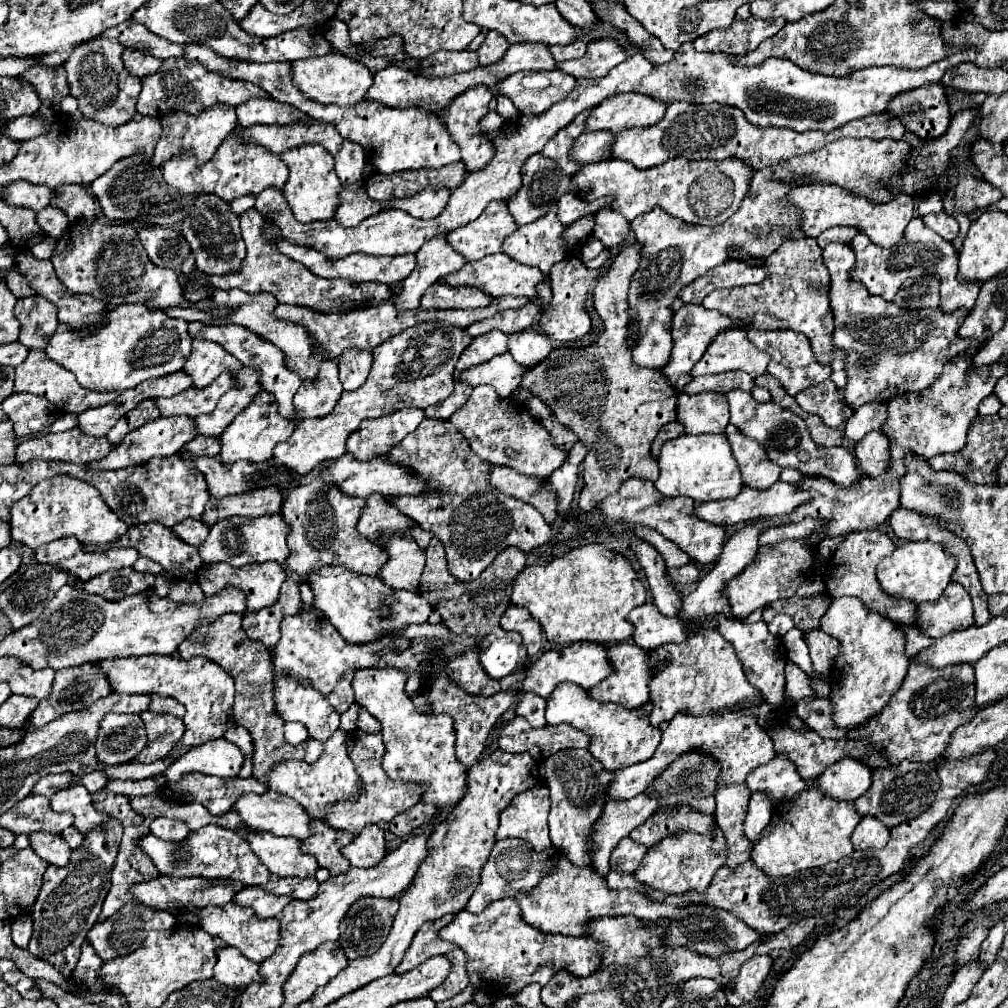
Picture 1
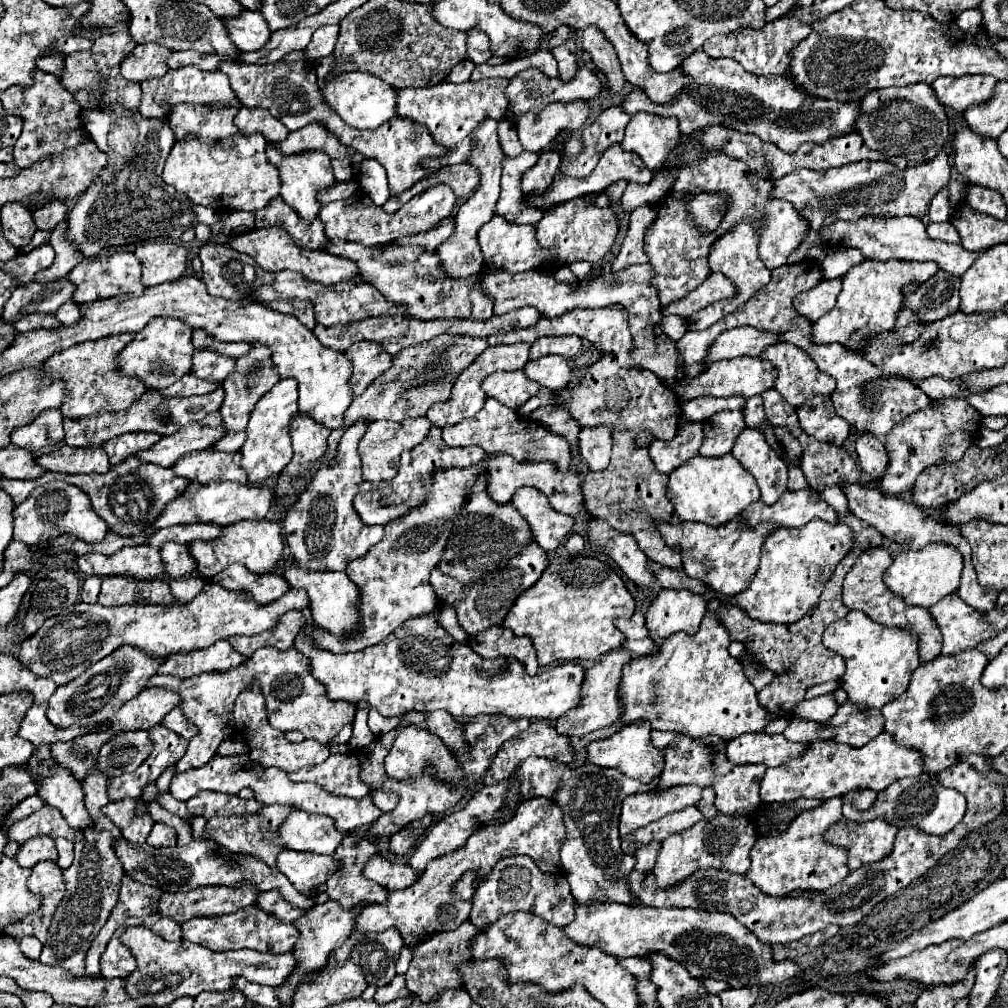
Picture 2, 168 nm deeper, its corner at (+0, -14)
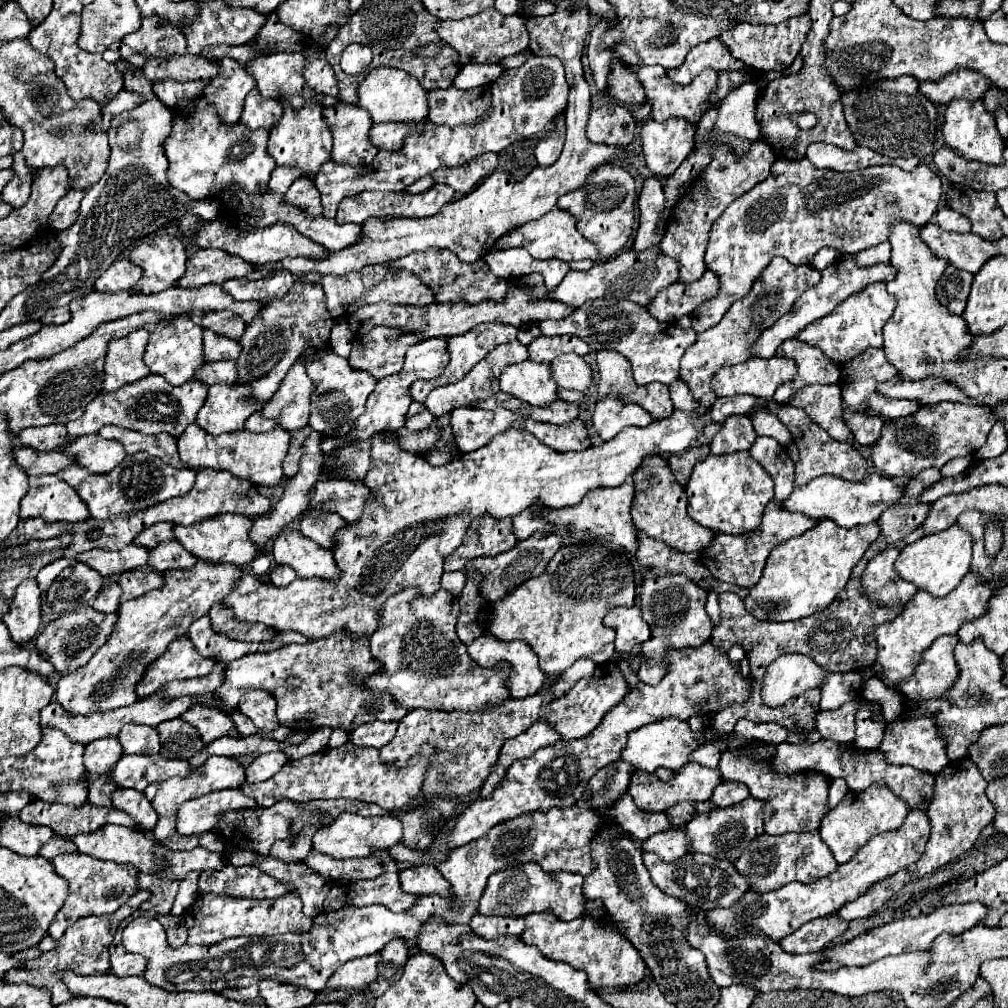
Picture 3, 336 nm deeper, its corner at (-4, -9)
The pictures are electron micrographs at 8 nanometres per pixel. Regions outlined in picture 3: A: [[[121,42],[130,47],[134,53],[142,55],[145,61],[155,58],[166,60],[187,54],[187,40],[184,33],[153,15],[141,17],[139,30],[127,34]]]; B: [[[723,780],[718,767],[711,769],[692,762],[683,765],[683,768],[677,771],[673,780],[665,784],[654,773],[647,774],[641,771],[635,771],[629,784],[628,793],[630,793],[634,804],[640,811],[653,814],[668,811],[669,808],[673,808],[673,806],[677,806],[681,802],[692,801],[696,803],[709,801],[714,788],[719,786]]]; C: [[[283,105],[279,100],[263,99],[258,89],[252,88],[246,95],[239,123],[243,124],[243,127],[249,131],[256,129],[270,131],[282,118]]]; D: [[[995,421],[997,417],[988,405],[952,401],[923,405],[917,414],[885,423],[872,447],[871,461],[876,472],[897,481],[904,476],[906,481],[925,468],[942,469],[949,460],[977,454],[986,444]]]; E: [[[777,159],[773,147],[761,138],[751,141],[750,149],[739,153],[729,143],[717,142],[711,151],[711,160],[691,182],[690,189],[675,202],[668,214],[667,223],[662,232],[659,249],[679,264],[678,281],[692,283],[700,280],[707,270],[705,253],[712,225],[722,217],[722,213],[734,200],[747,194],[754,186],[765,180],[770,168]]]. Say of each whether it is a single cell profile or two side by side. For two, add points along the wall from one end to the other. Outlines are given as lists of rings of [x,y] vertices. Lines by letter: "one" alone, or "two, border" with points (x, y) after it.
A: one
B: one
C: one
D: one
E: one

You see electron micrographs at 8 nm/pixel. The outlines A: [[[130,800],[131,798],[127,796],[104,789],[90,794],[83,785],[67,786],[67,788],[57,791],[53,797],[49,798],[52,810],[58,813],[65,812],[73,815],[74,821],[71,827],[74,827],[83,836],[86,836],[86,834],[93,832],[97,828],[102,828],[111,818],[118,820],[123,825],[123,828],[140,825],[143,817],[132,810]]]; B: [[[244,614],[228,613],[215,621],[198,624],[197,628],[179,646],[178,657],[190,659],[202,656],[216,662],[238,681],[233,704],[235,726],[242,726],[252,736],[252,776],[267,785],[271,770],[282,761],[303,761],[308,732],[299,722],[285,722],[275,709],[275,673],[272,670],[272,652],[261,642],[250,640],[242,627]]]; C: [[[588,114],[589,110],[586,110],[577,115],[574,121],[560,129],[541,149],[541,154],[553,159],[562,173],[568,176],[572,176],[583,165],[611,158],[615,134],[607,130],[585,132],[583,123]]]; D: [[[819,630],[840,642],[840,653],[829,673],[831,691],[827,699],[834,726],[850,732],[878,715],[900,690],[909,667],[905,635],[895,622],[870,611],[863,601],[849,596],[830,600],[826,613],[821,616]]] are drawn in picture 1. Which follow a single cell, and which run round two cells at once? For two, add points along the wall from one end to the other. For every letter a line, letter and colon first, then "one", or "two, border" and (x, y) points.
A: two, border (91, 794), (93, 806), (110, 818)
B: two, border (285, 722), (283, 725), (283, 737), (291, 744), (304, 744)
C: two, border (585, 132), (582, 132), (573, 141), (567, 152), (570, 158), (581, 165)
D: one

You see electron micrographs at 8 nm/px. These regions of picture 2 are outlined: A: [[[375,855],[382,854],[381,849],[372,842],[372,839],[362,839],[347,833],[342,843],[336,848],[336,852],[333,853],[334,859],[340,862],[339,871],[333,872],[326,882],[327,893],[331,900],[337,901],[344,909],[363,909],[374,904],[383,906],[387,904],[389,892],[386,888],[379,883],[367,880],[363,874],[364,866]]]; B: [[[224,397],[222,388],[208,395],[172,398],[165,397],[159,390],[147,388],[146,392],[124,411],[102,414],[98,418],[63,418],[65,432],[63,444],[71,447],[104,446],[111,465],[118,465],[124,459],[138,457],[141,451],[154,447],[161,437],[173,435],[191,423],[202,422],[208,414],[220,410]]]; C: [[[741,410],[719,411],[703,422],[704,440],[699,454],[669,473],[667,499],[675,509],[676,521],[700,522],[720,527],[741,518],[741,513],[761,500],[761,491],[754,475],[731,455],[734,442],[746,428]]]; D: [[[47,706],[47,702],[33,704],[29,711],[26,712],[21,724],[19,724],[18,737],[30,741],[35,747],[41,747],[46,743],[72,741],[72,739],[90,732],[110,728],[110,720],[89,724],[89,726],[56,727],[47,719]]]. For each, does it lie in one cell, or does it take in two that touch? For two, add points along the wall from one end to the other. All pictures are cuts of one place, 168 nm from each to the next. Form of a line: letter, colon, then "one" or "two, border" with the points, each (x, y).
A: one
B: two, border (161, 436), (157, 432), (150, 431), (124, 432), (110, 438), (104, 445)
C: two, border (730, 453), (713, 457), (699, 454)
D: one

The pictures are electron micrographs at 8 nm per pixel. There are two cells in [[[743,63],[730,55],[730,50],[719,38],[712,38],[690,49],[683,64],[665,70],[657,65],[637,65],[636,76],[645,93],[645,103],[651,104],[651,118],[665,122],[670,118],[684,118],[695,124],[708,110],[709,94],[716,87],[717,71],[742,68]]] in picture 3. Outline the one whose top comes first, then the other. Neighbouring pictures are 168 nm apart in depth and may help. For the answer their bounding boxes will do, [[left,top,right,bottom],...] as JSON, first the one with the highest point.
[[667,38,743,84],[635,65,717,124]]

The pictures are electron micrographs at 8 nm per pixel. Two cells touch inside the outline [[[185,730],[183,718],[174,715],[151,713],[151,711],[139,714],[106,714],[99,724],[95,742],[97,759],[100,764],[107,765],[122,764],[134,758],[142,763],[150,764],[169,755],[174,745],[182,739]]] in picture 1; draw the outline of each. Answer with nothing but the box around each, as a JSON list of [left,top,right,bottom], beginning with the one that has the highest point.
[[137,711,186,763],[95,714,147,765]]

